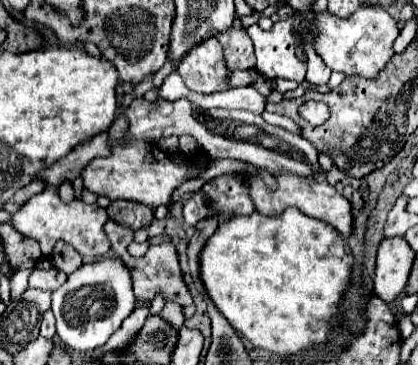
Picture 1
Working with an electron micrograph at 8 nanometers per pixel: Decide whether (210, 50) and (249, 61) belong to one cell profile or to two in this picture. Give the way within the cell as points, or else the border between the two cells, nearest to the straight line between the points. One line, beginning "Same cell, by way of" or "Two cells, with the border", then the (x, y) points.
Two cells, with the border (217, 38), (219, 40), (219, 43), (221, 43), (222, 45), (227, 67), (232, 72)

